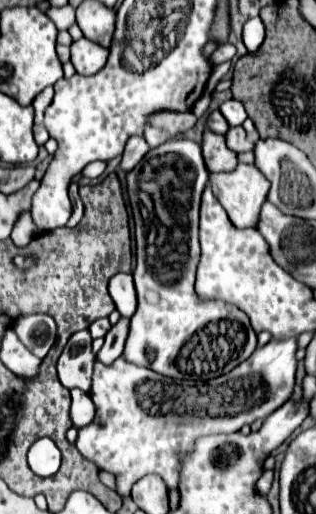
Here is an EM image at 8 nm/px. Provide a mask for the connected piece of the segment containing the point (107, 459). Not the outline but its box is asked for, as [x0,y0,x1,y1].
[76,337,298,497]

